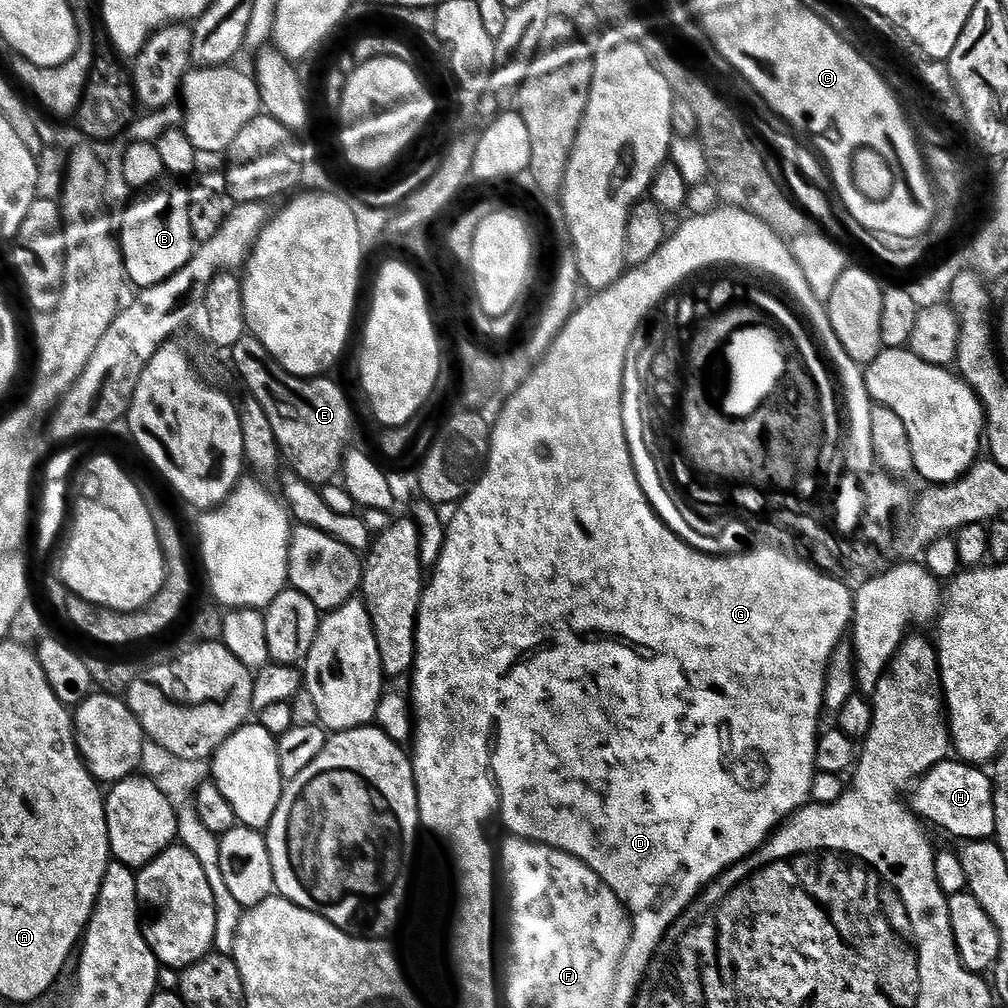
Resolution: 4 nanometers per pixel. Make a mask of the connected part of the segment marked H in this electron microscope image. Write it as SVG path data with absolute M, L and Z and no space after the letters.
M958 760L933 765L918 788L917 815L963 841L989 841L996 834L999 819L992 781L977 765Z

